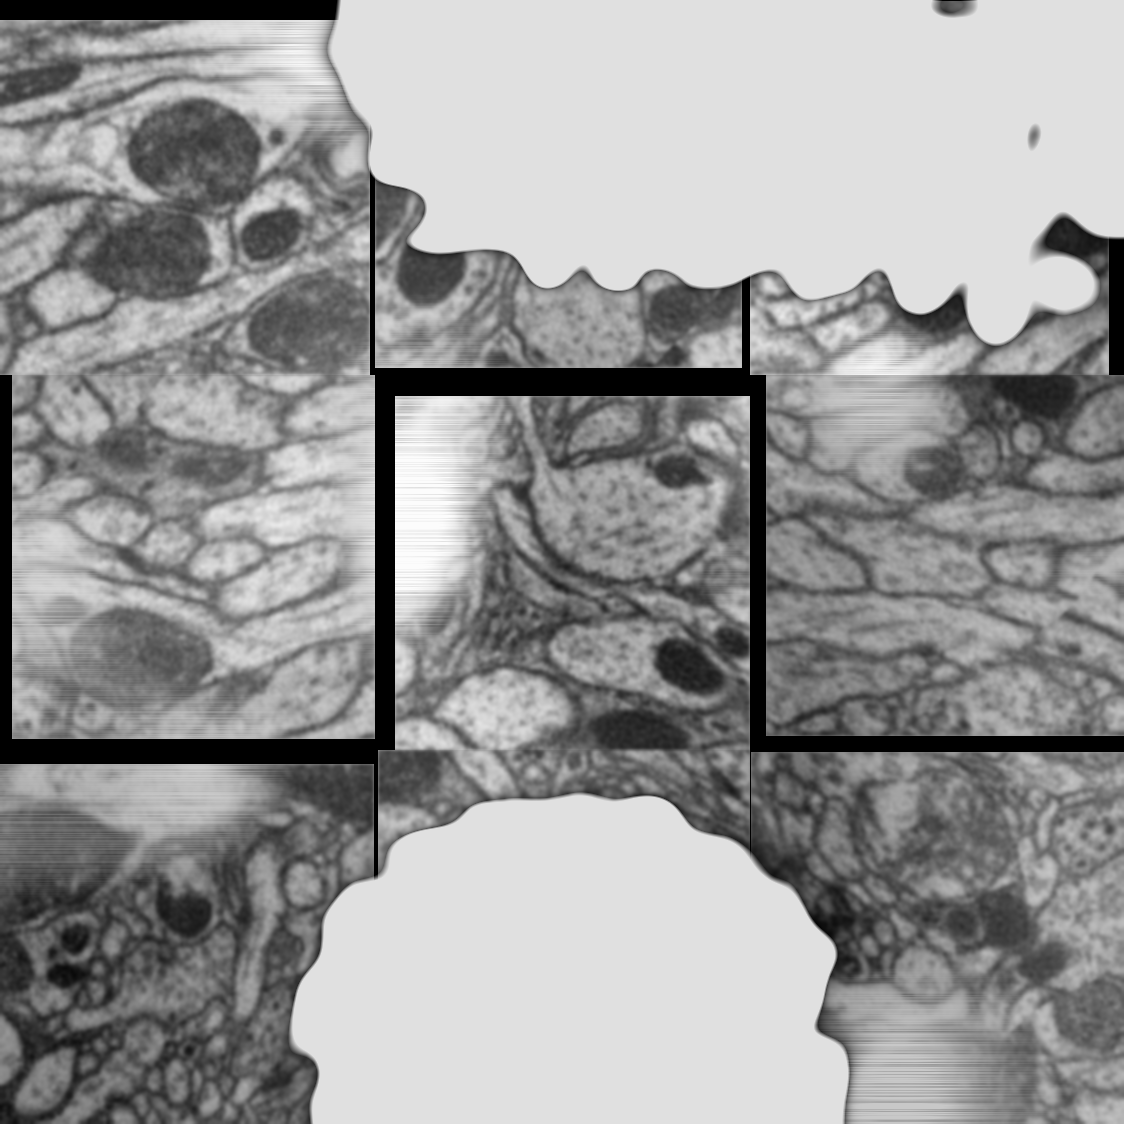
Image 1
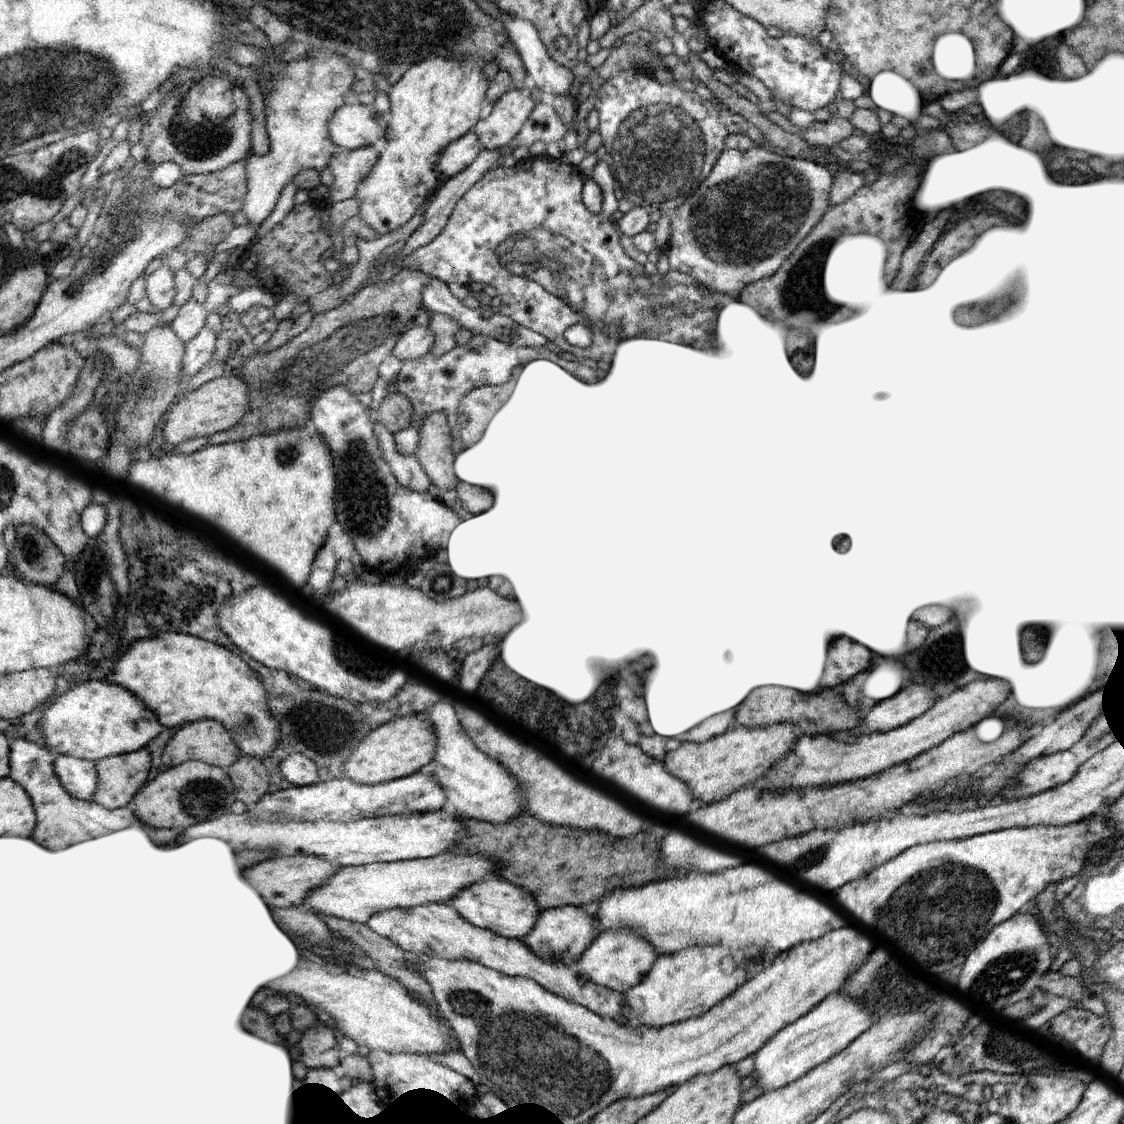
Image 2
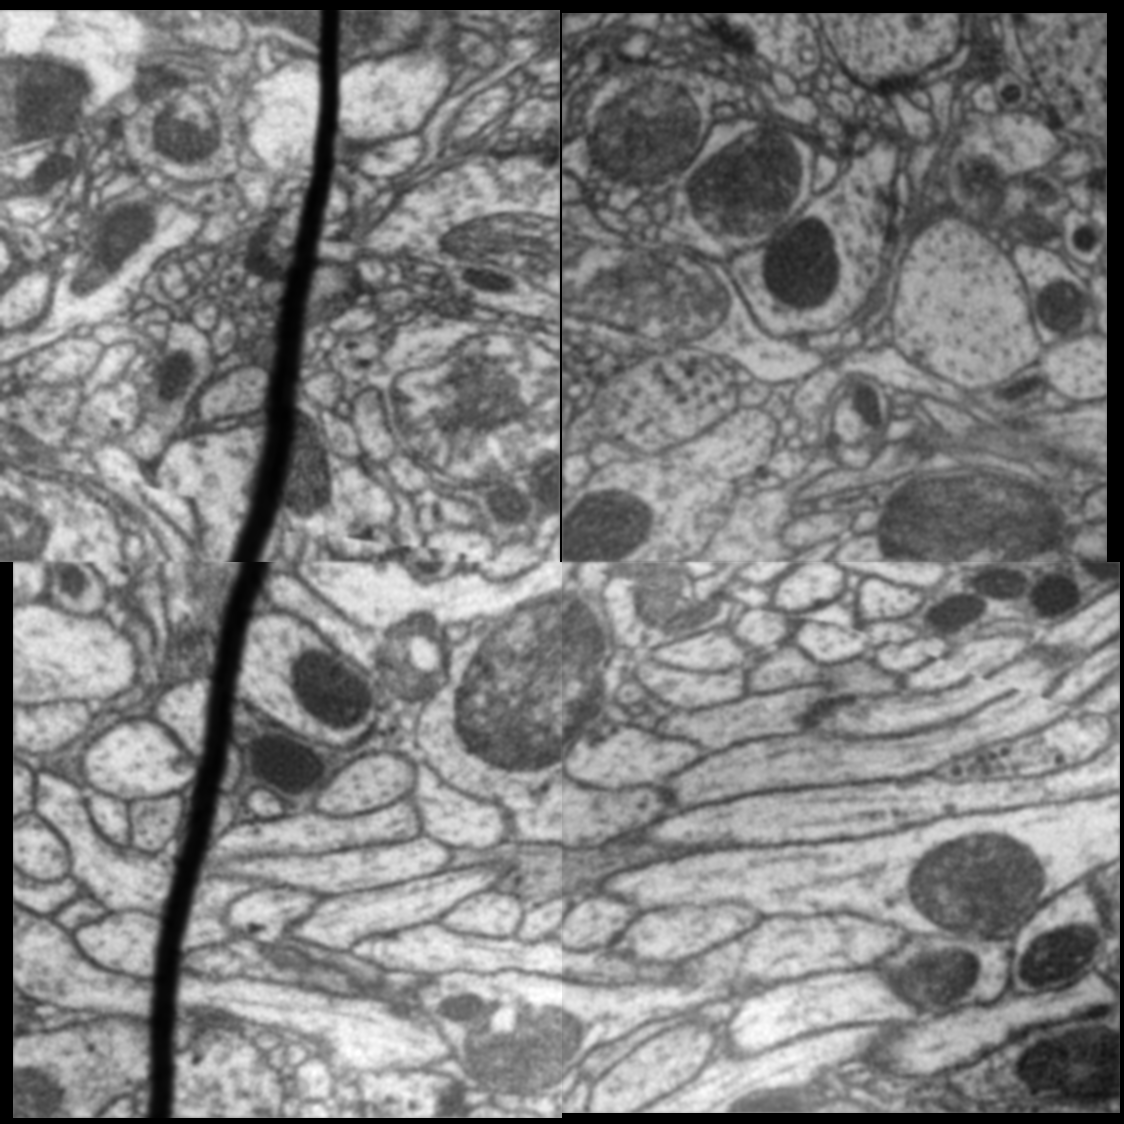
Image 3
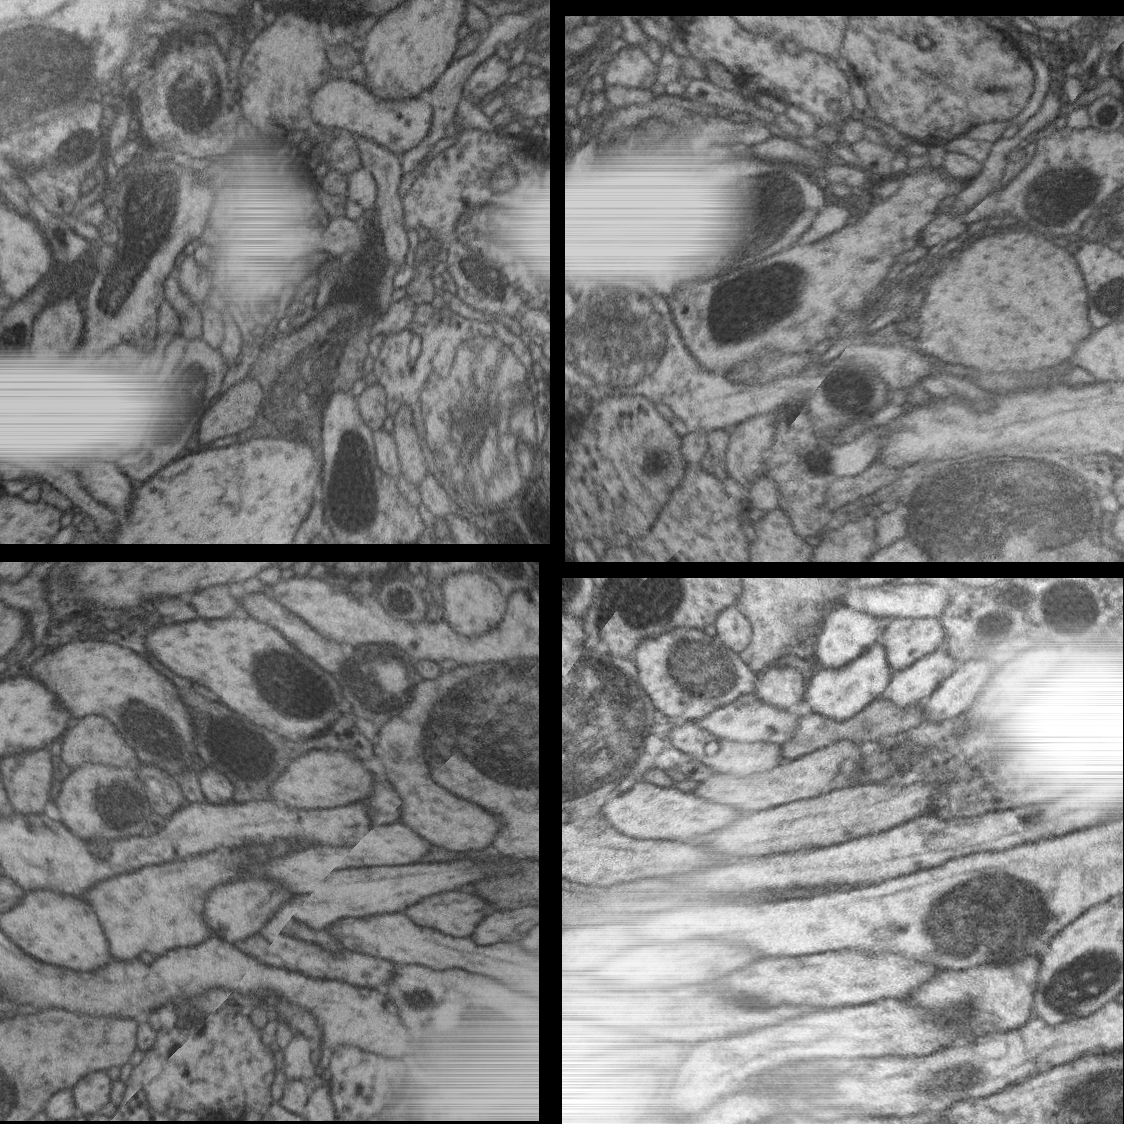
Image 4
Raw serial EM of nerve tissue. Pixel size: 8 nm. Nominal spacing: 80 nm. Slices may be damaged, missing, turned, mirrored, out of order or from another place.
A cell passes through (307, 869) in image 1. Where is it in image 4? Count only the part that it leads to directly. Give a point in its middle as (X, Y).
(401, 126)

